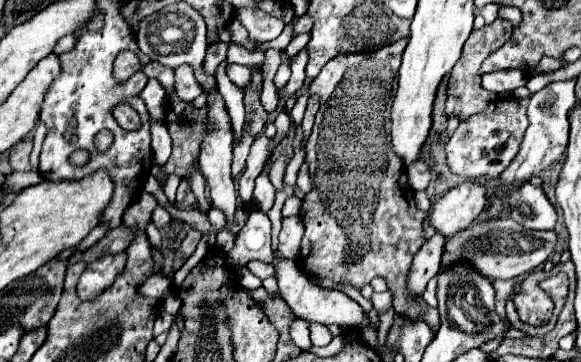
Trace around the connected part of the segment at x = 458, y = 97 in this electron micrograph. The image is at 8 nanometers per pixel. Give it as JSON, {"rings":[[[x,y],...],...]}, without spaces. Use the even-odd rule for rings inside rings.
{"rings":[[[496,18],[492,24],[480,28],[480,30],[472,30],[470,38],[464,44],[462,56],[456,62],[456,66],[450,72],[450,82],[448,82],[448,100],[446,100],[446,116],[458,116],[460,120],[466,120],[468,116],[472,116],[474,112],[482,112],[492,100],[498,98],[498,94],[494,92],[486,92],[480,86],[480,76],[478,76],[478,66],[482,64],[484,58],[488,58],[492,52],[496,52],[500,46],[504,46],[510,36],[512,36],[514,26],[508,20]]]}

